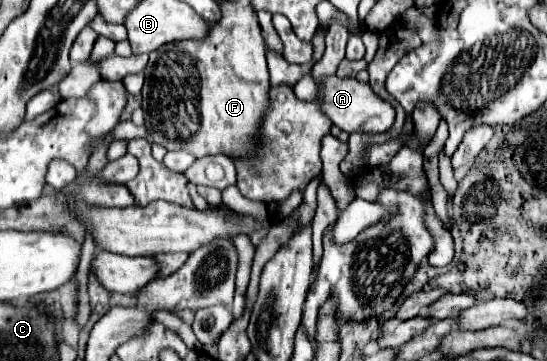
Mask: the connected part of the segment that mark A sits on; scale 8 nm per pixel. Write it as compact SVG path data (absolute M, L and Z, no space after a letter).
M306 73L296 85L294 93L300 101L318 101L322 113L332 121L332 125L338 125L342 131L366 131L366 133L384 133L394 123L394 109L390 103L384 103L368 83L360 83L358 79L340 79L338 75L314 79L312 73Z

